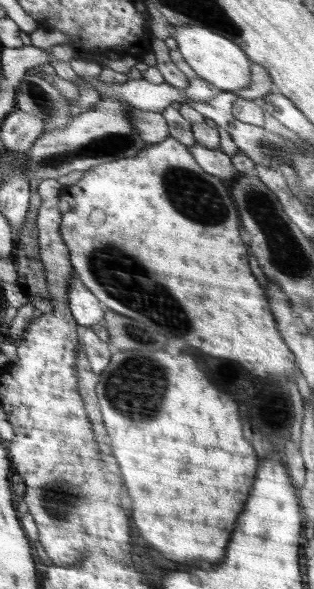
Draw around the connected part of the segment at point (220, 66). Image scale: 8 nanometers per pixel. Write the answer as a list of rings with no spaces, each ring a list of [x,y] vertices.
[[[174,26],[176,28],[172,36],[178,43],[179,53],[200,78],[216,85],[223,92],[243,90],[251,85],[253,63],[246,52],[229,37],[219,36],[218,32],[206,27]]]

